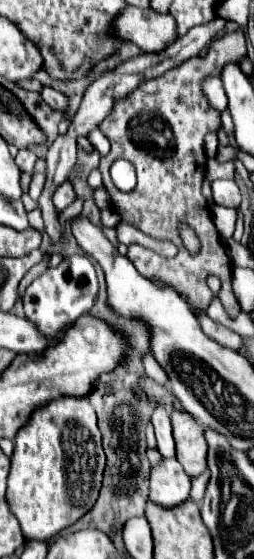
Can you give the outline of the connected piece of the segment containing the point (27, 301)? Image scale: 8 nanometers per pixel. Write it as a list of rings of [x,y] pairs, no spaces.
[[[70,256],[64,258],[58,268],[40,274],[26,288],[22,302],[26,320],[30,320],[42,336],[54,338],[64,326],[72,326],[82,314],[88,314],[96,298],[98,298],[98,278],[92,262],[86,256]]]

